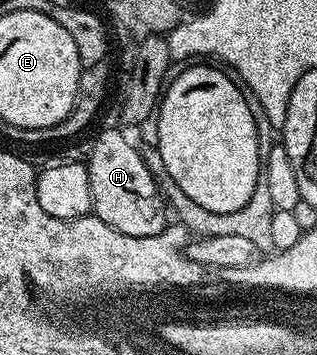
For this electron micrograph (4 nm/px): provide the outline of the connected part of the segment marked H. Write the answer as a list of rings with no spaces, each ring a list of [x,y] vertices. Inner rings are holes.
[[[106,130],[95,140],[88,157],[88,169],[92,184],[93,217],[104,220],[104,224],[116,228],[116,232],[124,236],[156,236],[167,229],[168,206],[163,191],[152,172],[148,172],[142,150],[134,147],[120,131]]]

